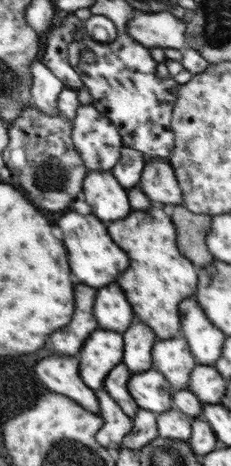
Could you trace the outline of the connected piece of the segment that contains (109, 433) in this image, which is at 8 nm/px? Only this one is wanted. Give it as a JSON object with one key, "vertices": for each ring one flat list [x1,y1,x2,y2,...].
{"vertices":[[94,390,101,396,99,415,103,418,103,426,95,435,96,442,103,448,118,450,127,433,131,431,131,419,113,402,104,390]]}

